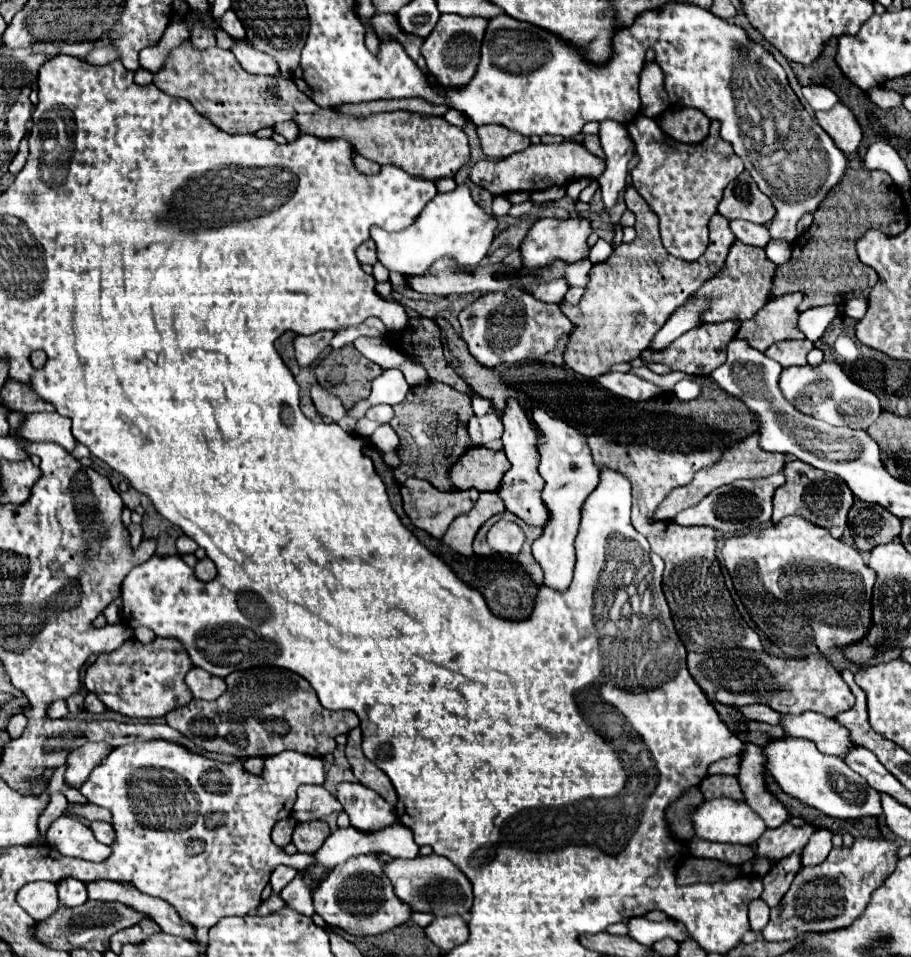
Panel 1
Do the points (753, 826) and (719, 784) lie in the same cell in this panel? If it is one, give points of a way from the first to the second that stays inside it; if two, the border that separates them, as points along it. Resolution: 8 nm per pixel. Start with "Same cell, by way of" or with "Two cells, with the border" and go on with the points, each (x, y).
Two cells, with the border (705, 799), (727, 797), (743, 801)

